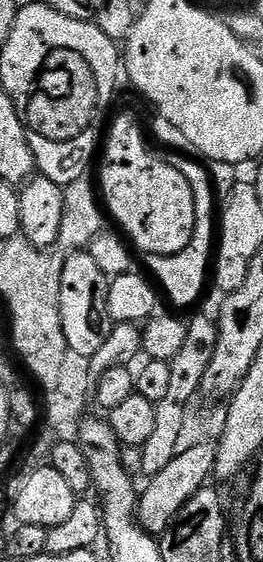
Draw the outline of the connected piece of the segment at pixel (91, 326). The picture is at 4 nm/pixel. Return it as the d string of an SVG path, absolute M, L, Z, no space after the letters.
M72 251L64 257L59 300L62 327L70 347L84 357L90 358L101 350L114 326L108 302L109 280L88 252Z

